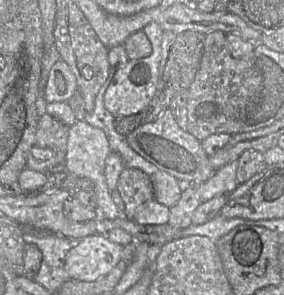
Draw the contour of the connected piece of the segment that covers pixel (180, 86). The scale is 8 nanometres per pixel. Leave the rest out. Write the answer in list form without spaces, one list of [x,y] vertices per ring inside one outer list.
[[[196,31],[179,33],[170,49],[166,66],[160,66],[159,79],[155,95],[150,104],[137,114],[115,117],[115,127],[124,136],[128,136],[141,125],[155,121],[167,108],[170,102],[181,92],[188,91],[199,71],[204,54],[205,34]]]

